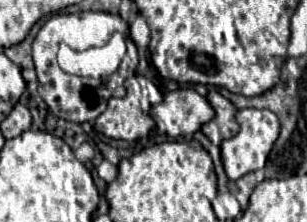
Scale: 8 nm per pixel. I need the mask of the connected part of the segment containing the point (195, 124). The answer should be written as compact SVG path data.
M181 87L164 95L161 103L154 105L150 115L159 132L171 138L193 135L215 117L209 101L193 87Z

